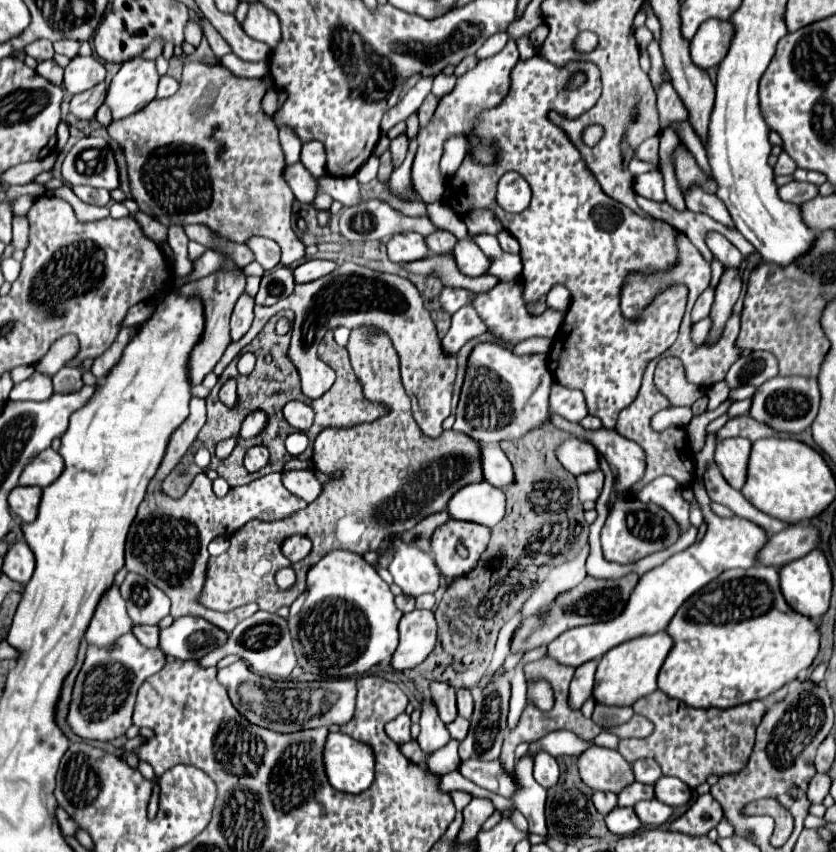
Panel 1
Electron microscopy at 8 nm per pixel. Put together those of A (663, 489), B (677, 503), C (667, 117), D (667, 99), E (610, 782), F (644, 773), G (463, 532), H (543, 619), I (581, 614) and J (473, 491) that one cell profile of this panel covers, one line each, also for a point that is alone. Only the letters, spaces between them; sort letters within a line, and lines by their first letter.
A B
C D
E
F
G
H I
J

